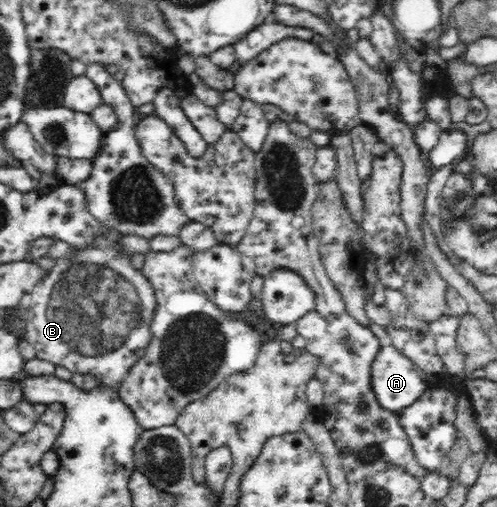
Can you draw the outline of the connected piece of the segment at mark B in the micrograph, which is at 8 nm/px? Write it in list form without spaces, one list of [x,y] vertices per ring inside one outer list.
[[[103,227],[100,230],[100,235],[95,239],[95,242],[89,243],[83,247],[70,247],[69,253],[63,255],[61,259],[54,259],[53,267],[41,278],[30,291],[27,298],[27,321],[26,321],[26,341],[31,344],[36,352],[36,358],[49,361],[53,366],[65,367],[71,373],[89,374],[93,376],[99,384],[103,386],[111,386],[118,391],[120,383],[128,374],[128,371],[144,356],[147,343],[152,338],[151,319],[155,313],[156,297],[154,287],[150,285],[150,281],[144,276],[142,270],[138,270],[131,263],[130,253],[126,253],[122,246],[118,245],[120,237],[123,236],[119,231]]]

